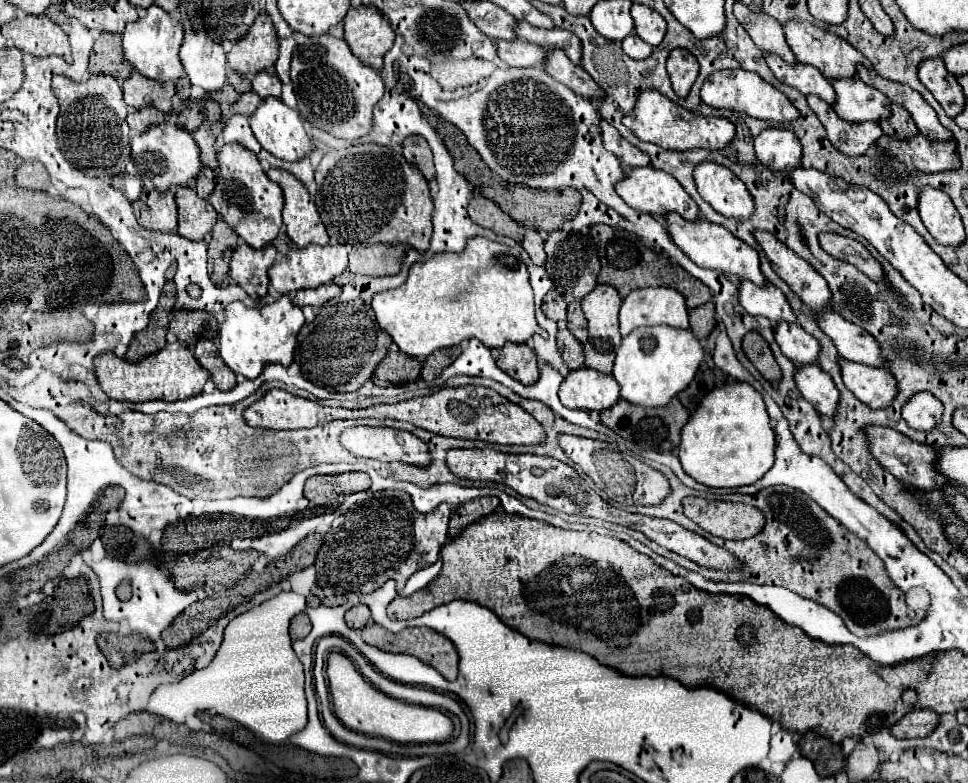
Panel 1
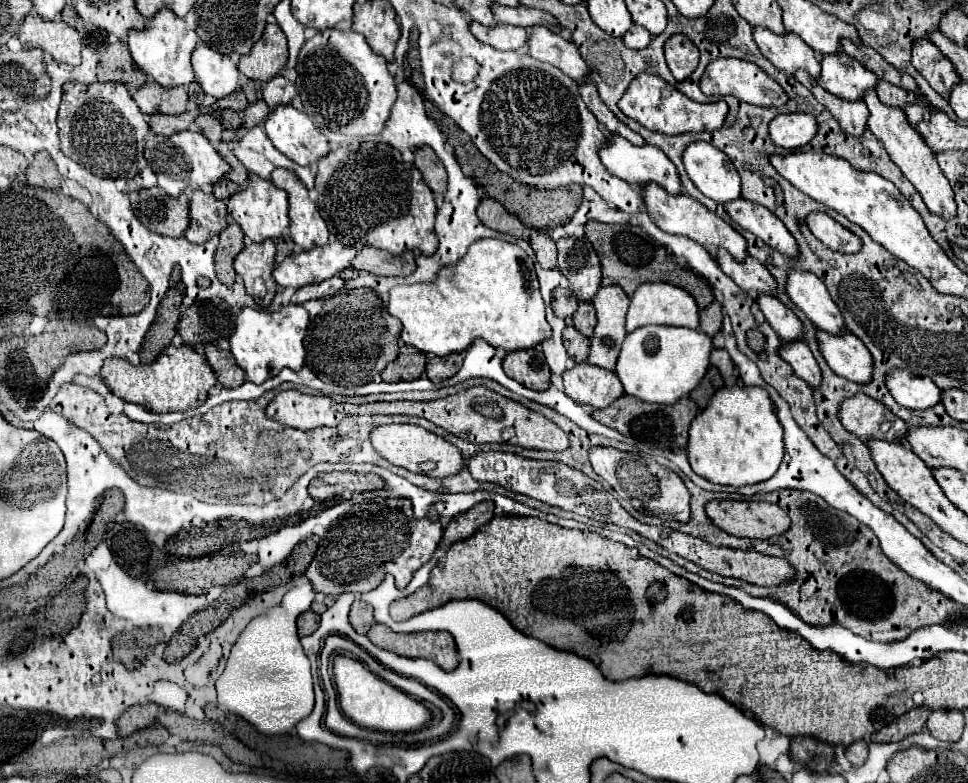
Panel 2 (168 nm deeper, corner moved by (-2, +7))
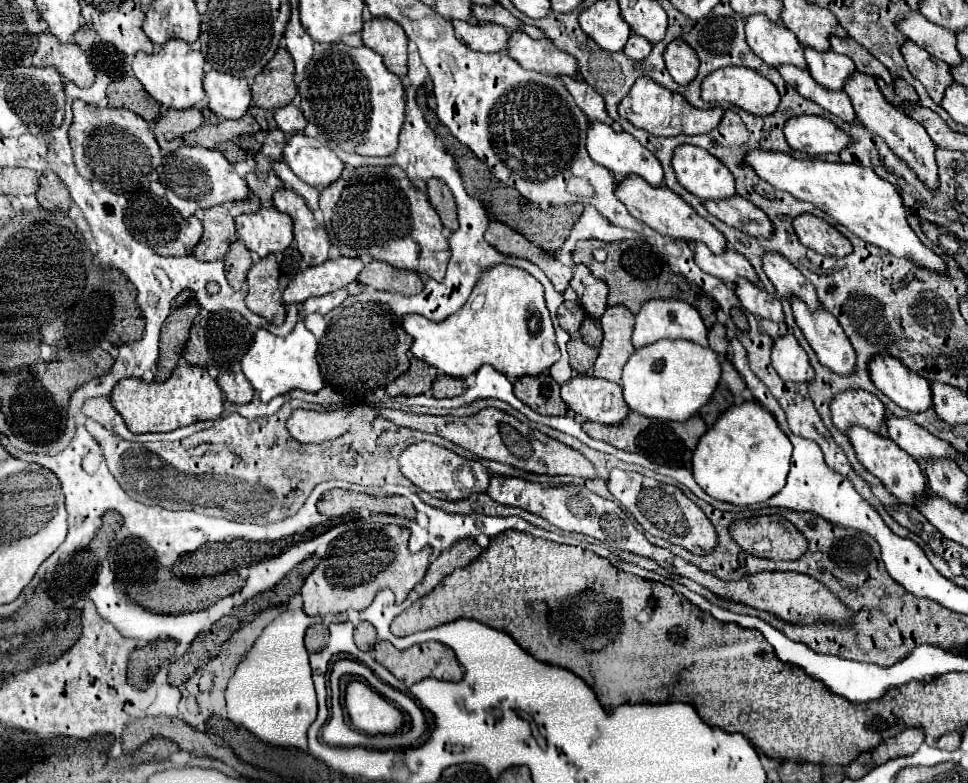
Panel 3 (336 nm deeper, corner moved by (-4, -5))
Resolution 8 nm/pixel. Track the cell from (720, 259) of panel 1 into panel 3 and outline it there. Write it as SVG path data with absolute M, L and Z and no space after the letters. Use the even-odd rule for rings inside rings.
M628 174L618 182L616 196L634 218L648 224L652 230L656 230L656 232L660 232L664 236L672 236L672 238L684 240L684 242L704 242L716 254L724 252L724 248L726 248L724 236L720 236L720 232L708 220L698 216L694 212L694 208L688 206L668 186L650 186L646 180L640 180L640 176L630 176Z

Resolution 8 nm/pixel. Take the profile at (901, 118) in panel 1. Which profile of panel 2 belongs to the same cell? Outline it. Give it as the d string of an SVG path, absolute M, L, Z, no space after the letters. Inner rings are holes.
M880 80L880 82L878 82L876 92L878 92L880 102L882 102L882 104L886 104L886 106L906 108L906 106L910 106L910 104L914 104L914 102L916 102L916 96L914 96L912 92L902 90L902 88L898 88L898 86L890 84L890 82L882 82L882 80Z

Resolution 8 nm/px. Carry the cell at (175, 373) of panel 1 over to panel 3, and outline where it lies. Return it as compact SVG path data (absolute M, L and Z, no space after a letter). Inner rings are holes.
M176 366L172 376L160 384L144 380L122 380L112 392L112 406L134 434L172 432L192 422L220 418L224 412L224 394L206 368Z

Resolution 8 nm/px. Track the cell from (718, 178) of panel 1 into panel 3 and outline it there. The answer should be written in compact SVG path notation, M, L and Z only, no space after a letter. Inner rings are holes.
M688 144L678 146L672 154L672 168L678 182L702 202L736 194L734 176L704 148Z

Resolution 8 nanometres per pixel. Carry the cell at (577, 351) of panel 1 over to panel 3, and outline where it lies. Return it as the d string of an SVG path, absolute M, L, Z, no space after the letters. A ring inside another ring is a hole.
M572 338L568 342L568 354L570 354L570 366L578 374L590 374L594 362L598 358L598 350L584 344L582 338Z

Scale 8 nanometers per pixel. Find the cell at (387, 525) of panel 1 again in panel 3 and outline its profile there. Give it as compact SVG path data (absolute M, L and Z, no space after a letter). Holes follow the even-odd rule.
M360 522L356 528L338 536L300 588L304 612L308 616L340 614L348 608L360 612L374 600L376 592L384 588L390 588L396 596L396 604L400 604L424 578L432 554L432 548L422 548L416 554L408 552L408 538L410 532L406 528L378 522Z

